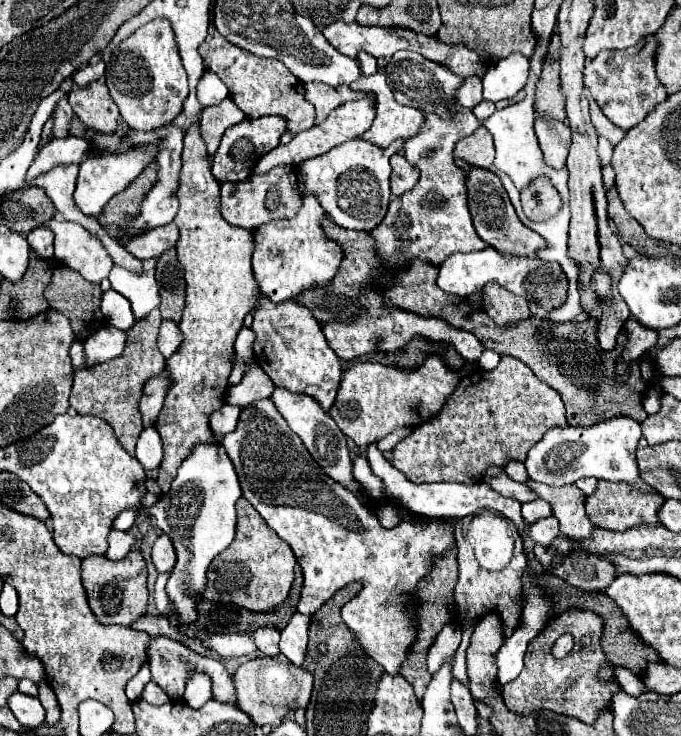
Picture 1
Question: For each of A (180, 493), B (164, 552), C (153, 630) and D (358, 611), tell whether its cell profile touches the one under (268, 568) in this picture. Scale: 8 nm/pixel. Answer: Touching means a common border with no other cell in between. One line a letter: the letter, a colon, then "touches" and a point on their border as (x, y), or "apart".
A: touches (224, 550)
B: apart
C: apart
D: touches (271, 527)

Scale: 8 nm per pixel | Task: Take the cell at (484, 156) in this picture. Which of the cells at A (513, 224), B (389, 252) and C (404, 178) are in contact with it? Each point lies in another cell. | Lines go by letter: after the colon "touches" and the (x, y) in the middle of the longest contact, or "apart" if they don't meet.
A: touches (478, 167)
B: touches (456, 145)
C: apart

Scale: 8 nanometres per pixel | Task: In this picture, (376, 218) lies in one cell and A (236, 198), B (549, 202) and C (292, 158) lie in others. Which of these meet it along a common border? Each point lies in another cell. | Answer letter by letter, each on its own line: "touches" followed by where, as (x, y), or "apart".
A: touches (296, 182)
B: apart
C: touches (327, 151)

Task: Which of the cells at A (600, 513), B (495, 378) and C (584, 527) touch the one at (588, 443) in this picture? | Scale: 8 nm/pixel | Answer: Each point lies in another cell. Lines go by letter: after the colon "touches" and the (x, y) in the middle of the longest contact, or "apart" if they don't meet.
A: touches (625, 482)
B: touches (540, 438)
C: touches (550, 484)

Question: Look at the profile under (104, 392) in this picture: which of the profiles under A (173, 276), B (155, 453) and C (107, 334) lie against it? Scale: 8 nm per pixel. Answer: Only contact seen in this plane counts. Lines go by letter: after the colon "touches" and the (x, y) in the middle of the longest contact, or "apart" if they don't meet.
A: touches (160, 314)
B: touches (137, 441)
C: touches (113, 357)

